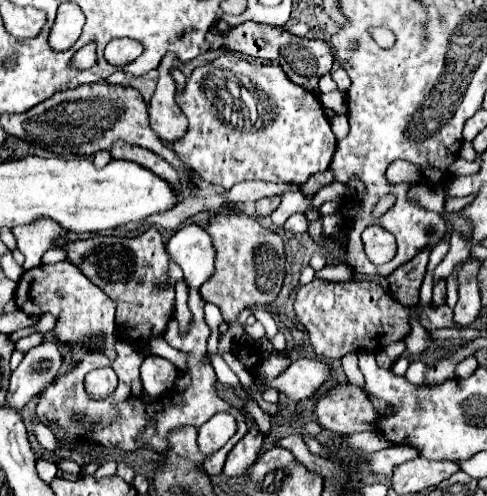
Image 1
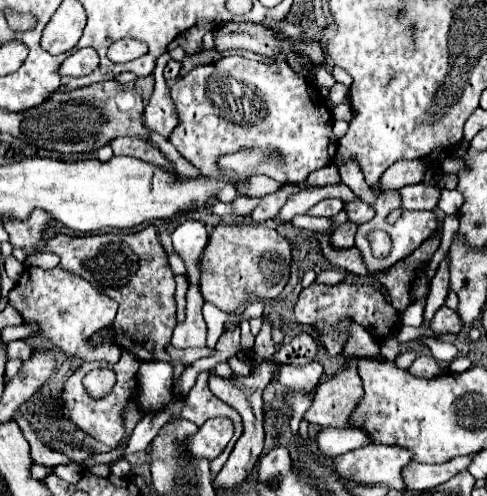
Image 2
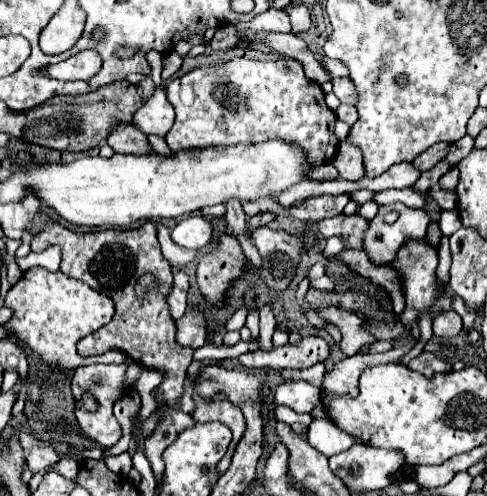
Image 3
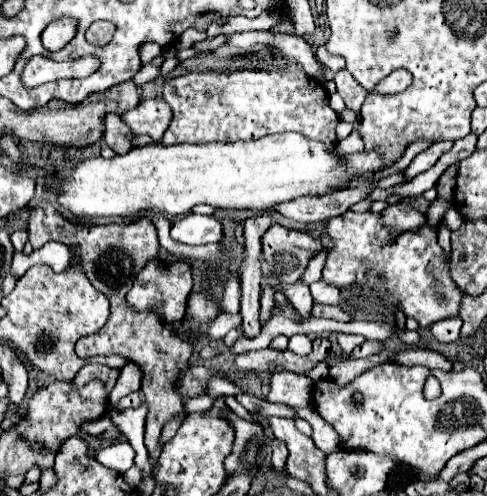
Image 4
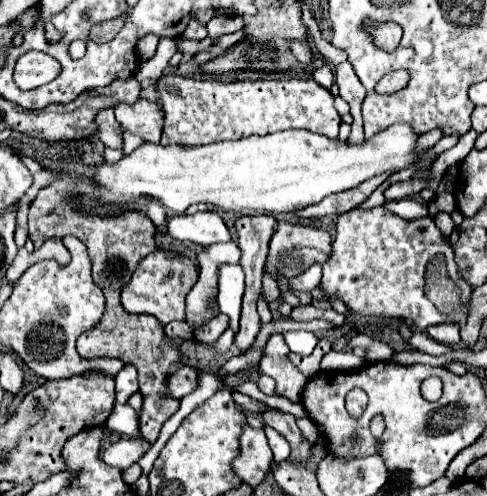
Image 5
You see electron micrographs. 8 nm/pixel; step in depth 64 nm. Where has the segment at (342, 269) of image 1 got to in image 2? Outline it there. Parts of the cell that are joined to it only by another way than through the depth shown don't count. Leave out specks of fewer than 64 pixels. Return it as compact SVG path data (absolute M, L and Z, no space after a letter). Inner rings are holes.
M332 268L332 270L322 270L320 276L316 276L314 282L318 282L318 284L338 284L338 282L342 282L344 278L346 278L346 274L344 274L342 270Z

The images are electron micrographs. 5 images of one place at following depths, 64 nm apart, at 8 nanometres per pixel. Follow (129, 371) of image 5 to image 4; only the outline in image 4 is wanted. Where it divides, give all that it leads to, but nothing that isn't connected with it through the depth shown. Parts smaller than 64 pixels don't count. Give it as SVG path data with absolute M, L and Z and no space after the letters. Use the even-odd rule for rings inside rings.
M128 362L128 364L120 370L118 382L116 382L116 386L112 388L112 392L110 392L110 398L124 398L126 394L140 390L140 380L142 380L140 368L138 368L136 364Z

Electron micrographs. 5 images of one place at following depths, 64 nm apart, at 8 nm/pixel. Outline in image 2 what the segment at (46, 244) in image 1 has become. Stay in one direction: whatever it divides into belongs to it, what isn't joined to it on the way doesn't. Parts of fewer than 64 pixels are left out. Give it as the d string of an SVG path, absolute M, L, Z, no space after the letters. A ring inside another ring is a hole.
M36 208L28 220L2 220L2 224L14 248L24 248L26 254L32 254L36 244L42 242L42 230L48 228L50 216L48 212L40 212L40 208Z

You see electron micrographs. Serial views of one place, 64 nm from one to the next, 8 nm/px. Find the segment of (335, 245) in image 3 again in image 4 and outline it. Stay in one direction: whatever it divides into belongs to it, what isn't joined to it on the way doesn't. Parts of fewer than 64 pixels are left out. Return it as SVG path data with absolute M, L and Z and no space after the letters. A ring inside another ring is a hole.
M330 242L330 244L322 251L322 254L318 254L318 256L314 256L314 258L310 260L310 264L308 264L308 268L306 268L304 276L300 278L300 282L302 282L302 284L310 286L312 282L316 282L316 280L320 280L320 278L322 278L322 266L324 266L324 260L326 260L328 252L330 252L333 247L333 242Z

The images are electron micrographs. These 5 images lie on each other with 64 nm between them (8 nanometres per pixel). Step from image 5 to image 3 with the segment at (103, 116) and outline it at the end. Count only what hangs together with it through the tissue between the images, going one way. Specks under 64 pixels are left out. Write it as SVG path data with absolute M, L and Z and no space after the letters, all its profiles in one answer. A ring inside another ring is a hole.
M116 122L110 136L106 138L106 142L114 148L114 152L118 154L144 154L144 152L152 152L146 136L136 130L132 124L122 124Z

